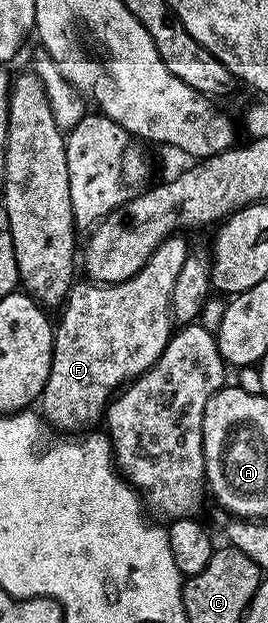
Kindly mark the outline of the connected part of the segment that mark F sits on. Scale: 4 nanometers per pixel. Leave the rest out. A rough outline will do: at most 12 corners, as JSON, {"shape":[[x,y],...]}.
{"shape":[[188,244],[128,279],[71,285],[40,398],[47,426],[101,422],[170,342]]}

